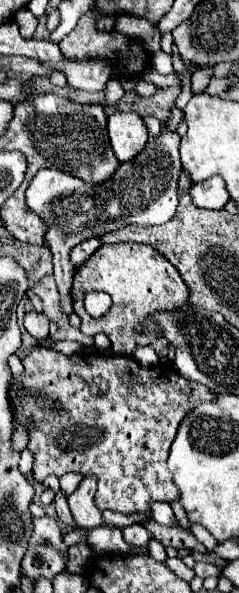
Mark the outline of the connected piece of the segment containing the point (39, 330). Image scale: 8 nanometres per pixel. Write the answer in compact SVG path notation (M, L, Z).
M31 310L31 312L25 314L23 324L25 324L25 330L27 330L31 336L35 336L37 340L49 336L49 318L47 318L45 314L39 314L39 312Z

